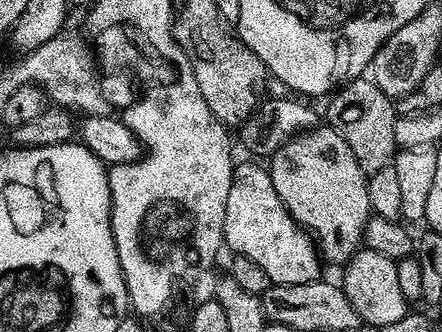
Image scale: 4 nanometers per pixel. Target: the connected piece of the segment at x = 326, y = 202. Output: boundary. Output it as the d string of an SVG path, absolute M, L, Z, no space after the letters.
M331 128L305 130L284 145L277 146L271 158L274 192L278 192L286 212L312 235L325 263L333 262L337 268L343 267L361 249L364 229L368 219L373 217L368 178L346 140Z

